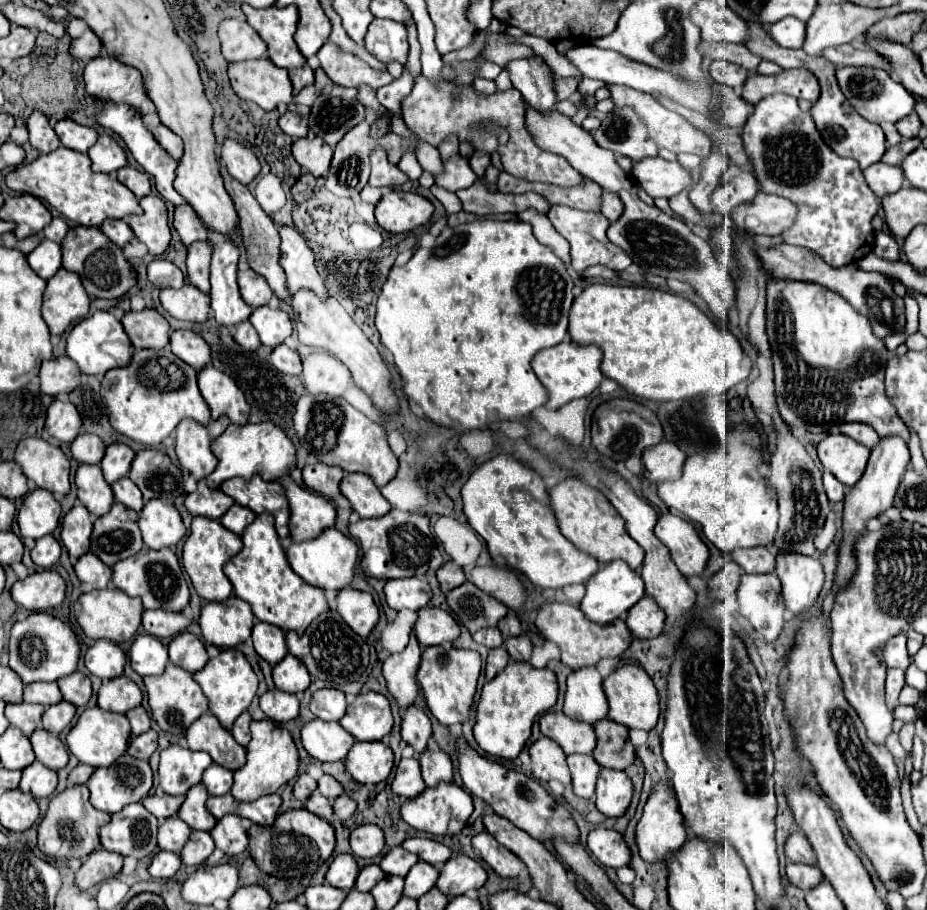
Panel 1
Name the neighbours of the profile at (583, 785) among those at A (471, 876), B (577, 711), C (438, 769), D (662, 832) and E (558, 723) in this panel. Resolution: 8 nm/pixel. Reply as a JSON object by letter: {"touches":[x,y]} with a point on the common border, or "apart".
{"A":"apart","B":"apart","C":"apart","D":"apart","E":{"touches":[581,753]}}

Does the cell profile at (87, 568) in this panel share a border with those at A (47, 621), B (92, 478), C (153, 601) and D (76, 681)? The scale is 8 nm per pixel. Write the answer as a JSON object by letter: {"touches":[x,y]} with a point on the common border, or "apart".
{"A":"apart","B":"apart","C":{"touches":[111,575]},"D":"apart"}

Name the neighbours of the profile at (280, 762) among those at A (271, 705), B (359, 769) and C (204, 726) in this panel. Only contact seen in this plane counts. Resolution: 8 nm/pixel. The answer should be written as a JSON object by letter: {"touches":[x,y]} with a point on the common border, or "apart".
{"A":{"touches":[276,721]},"B":"apart","C":{"touches":[245,762]}}

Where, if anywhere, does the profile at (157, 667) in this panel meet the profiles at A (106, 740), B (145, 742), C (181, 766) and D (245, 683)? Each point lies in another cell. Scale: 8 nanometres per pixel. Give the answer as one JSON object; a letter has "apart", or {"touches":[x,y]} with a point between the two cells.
{"A":"apart","B":"apart","C":"apart","D":"apart"}

